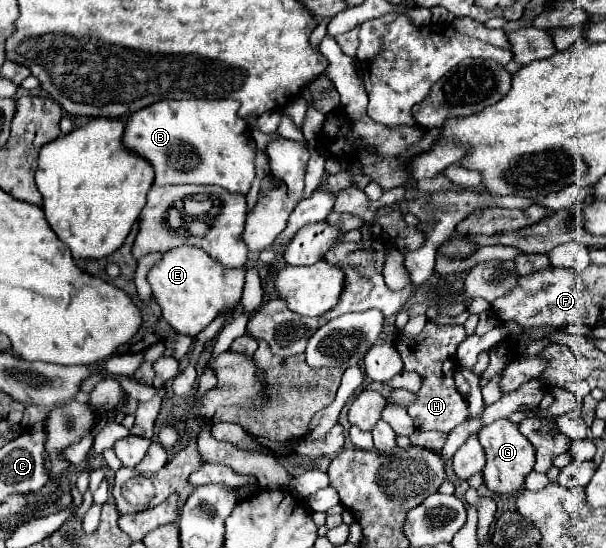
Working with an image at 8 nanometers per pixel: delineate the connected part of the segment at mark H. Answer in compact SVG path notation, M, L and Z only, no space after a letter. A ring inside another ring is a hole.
M427 323L427 327L413 339L401 335L401 329L395 329L391 333L395 339L395 349L399 351L403 359L403 371L415 371L421 377L421 389L415 393L415 401L407 407L415 429L419 431L441 431L449 433L459 423L467 419L467 401L461 397L461 393L455 387L453 373L457 369L457 347L461 341L467 339L467 333L463 325L437 325Z

